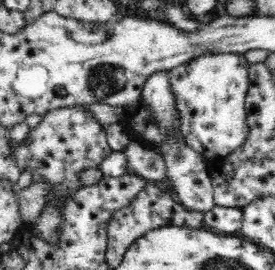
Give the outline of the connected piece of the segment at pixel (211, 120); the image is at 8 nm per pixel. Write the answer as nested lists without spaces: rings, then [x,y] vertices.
[[[243,54],[203,55],[169,71],[177,118],[186,144],[206,160],[243,147],[250,132],[245,107],[248,63]]]

